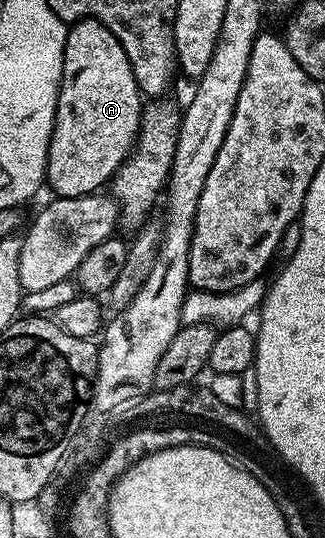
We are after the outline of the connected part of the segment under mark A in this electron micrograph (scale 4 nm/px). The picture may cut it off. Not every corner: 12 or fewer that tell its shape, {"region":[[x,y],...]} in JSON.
{"region":[[96,18],[70,23],[45,182],[102,191],[145,102]]}

